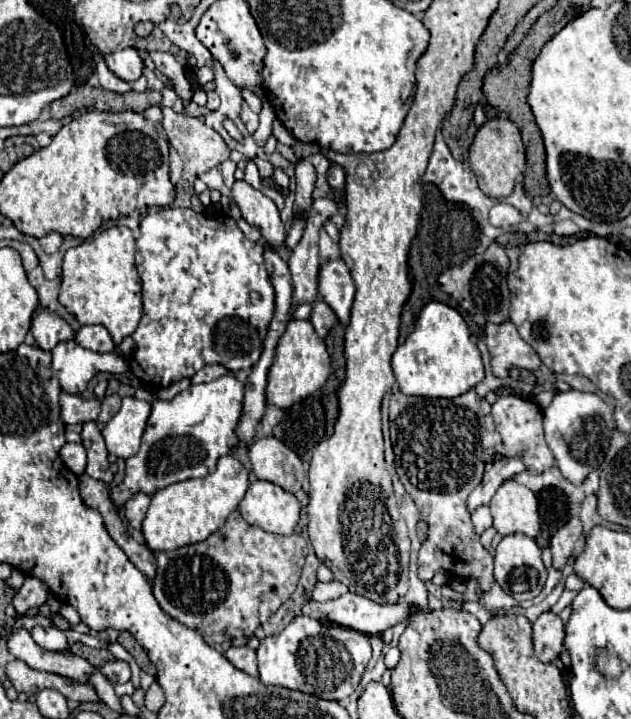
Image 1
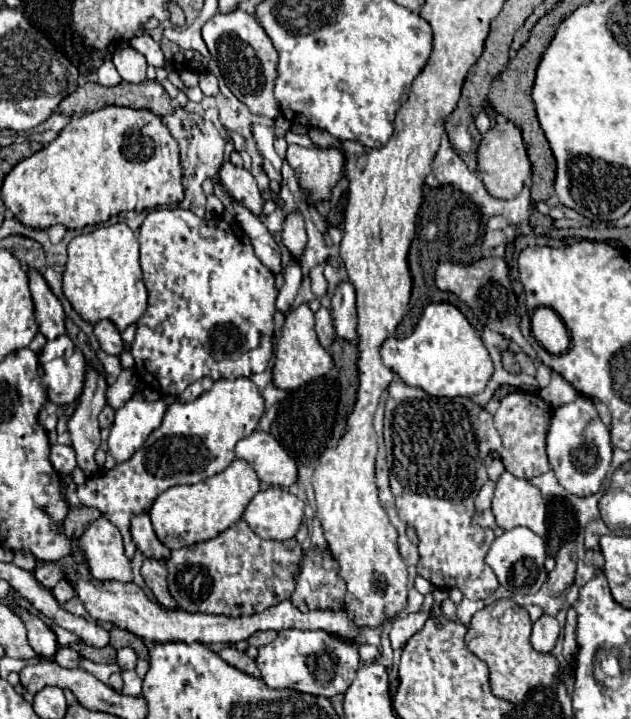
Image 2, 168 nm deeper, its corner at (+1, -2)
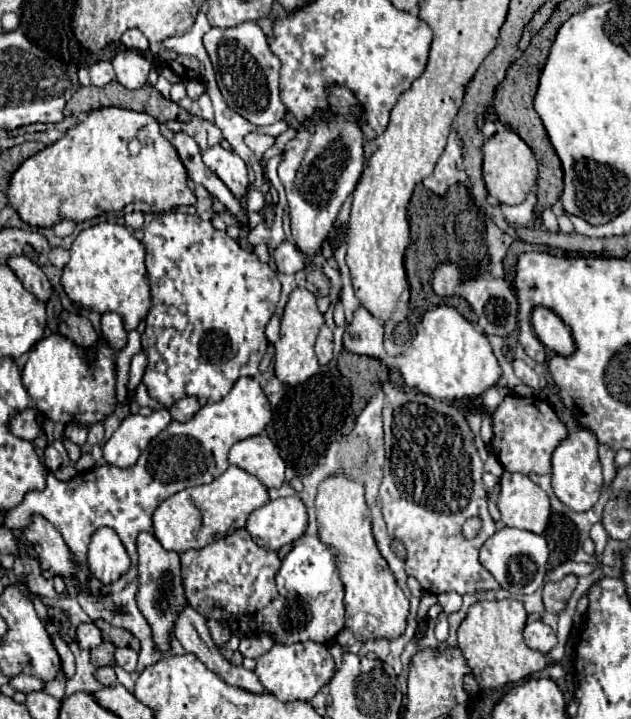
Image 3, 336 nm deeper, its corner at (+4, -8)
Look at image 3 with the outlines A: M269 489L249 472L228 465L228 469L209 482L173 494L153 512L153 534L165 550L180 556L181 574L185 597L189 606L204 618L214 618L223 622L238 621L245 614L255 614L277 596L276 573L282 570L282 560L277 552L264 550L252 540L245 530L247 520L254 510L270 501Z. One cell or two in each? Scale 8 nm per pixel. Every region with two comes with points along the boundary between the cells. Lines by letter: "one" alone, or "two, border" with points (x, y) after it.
A: two, border (244, 528), (235, 529), (202, 547), (185, 549), (178, 554)

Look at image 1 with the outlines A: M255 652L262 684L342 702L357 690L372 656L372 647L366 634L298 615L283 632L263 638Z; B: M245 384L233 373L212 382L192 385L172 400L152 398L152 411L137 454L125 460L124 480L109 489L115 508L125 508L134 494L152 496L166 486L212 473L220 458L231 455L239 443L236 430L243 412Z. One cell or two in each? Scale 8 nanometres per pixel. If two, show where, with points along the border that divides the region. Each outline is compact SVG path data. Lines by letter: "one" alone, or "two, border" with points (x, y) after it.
A: one
B: one

